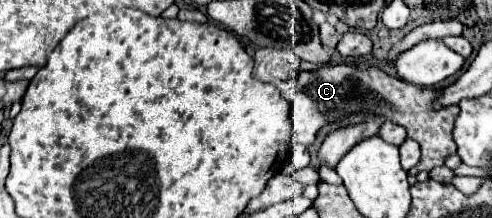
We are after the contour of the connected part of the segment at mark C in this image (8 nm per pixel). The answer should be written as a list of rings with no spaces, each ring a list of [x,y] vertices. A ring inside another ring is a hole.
[[[326,65],[316,71],[300,71],[298,75],[298,95],[292,101],[292,125],[294,139],[302,145],[312,145],[320,127],[330,121],[344,119],[356,111],[366,111],[372,115],[384,115],[386,119],[402,125],[408,137],[418,141],[422,147],[422,161],[408,171],[416,175],[418,171],[430,171],[432,167],[444,165],[444,159],[456,153],[456,143],[452,139],[454,119],[458,107],[446,107],[440,111],[430,111],[438,89],[422,89],[418,85],[404,83],[386,75],[380,69],[358,69],[348,65]]]

